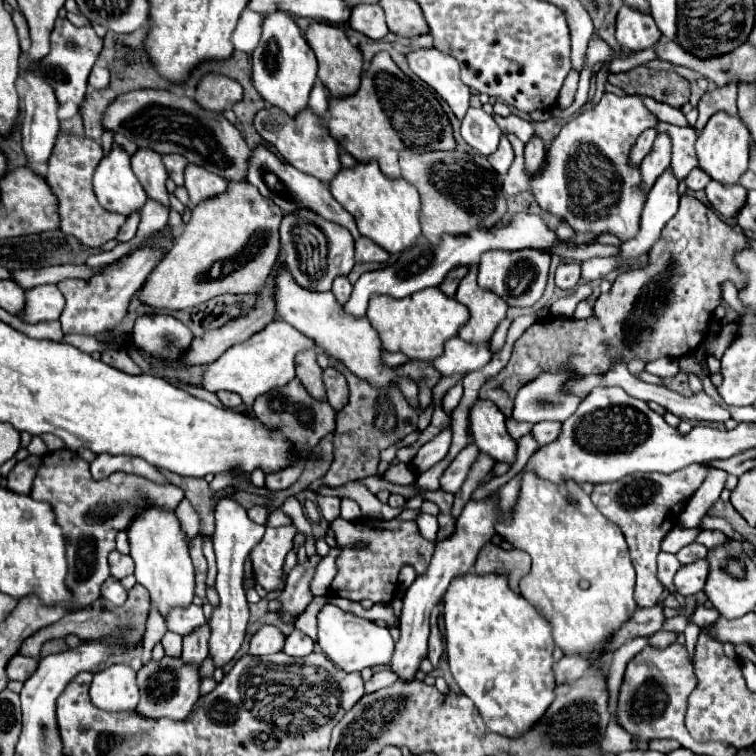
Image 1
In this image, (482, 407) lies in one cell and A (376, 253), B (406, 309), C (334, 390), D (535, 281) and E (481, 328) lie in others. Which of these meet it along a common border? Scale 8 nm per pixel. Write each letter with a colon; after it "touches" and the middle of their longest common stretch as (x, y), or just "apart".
A: apart
B: apart
C: apart
D: apart
E: apart

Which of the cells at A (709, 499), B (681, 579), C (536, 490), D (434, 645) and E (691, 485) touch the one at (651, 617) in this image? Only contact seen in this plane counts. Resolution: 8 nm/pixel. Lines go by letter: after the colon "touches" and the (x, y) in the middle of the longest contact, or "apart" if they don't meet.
A: apart
B: apart
C: touches (617, 632)
D: apart
E: touches (648, 607)

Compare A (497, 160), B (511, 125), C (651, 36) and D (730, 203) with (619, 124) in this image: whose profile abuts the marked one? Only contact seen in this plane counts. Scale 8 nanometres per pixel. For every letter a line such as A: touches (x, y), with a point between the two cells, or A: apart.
A: touches (513, 152)
B: touches (517, 136)
C: apart
D: apart

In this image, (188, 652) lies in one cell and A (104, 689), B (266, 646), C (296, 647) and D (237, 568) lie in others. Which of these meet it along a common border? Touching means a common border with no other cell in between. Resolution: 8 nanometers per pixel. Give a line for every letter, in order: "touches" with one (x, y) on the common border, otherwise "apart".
A: apart
B: apart
C: apart
D: touches (209, 637)

